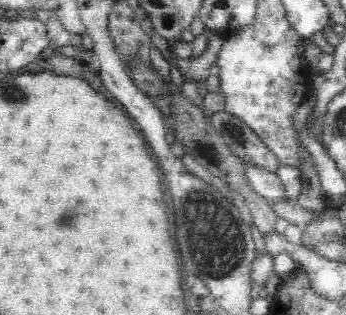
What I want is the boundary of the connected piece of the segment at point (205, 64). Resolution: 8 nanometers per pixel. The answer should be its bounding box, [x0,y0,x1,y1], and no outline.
[176,33,224,87]

